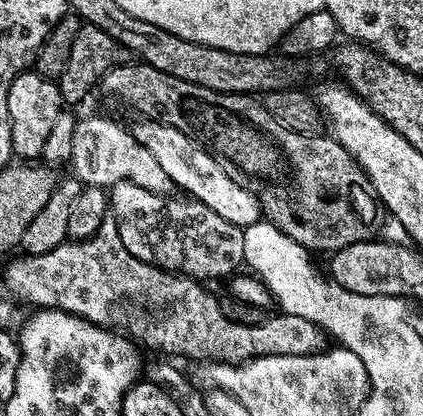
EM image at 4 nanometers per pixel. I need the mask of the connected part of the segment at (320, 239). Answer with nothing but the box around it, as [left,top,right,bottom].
[99,63,379,254]

